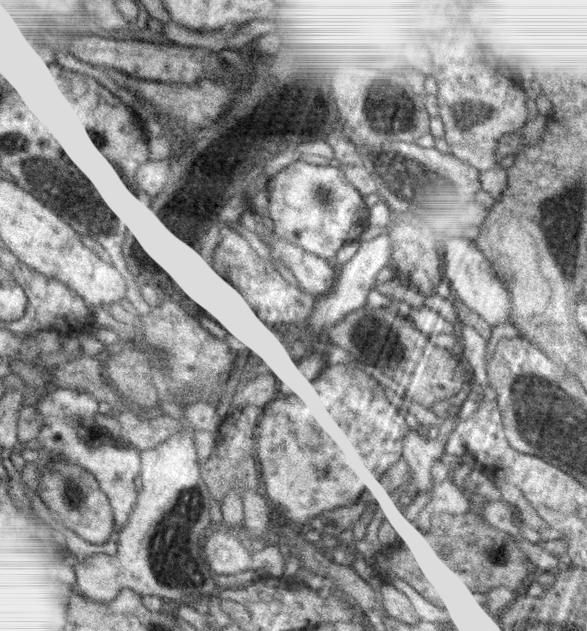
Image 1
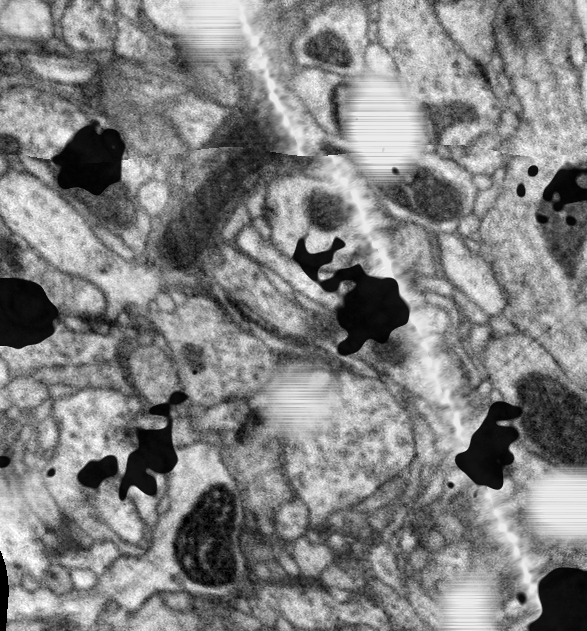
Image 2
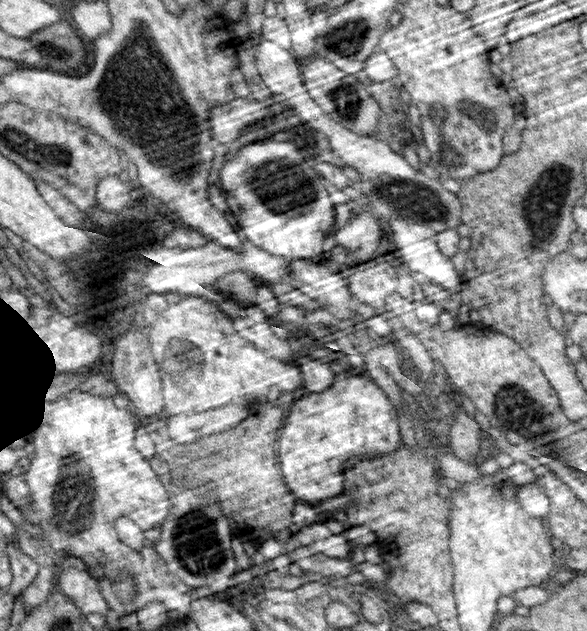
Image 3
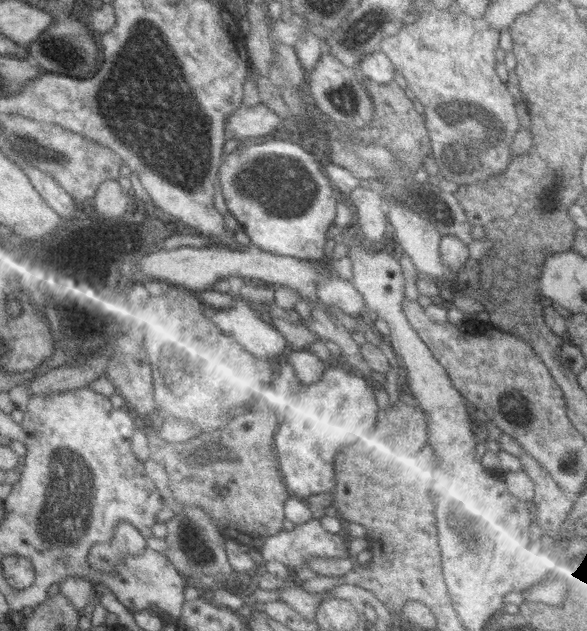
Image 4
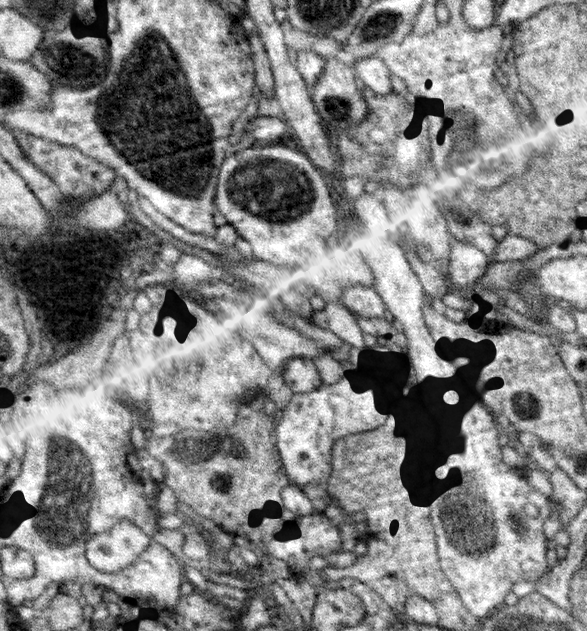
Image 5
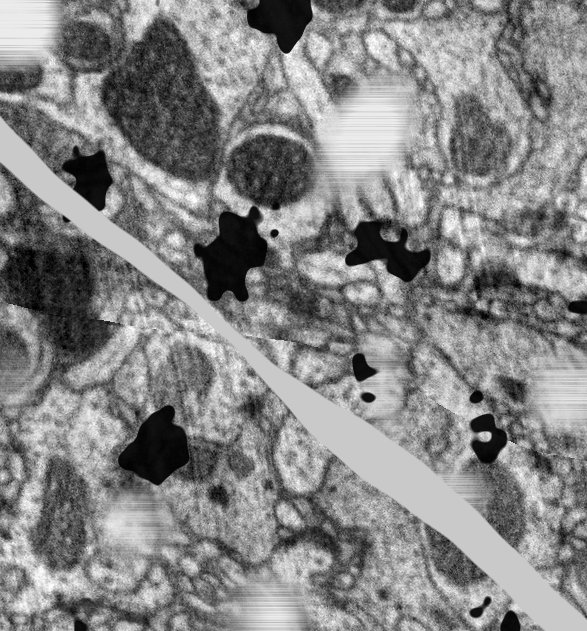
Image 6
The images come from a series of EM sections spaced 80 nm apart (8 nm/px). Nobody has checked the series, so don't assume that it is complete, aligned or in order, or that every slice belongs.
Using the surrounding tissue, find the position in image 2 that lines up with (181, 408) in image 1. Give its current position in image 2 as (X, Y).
(209, 408)

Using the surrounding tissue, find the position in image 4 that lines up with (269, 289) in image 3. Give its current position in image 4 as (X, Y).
(273, 290)

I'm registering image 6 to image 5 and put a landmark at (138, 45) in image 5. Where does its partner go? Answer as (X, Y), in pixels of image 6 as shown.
(144, 26)

